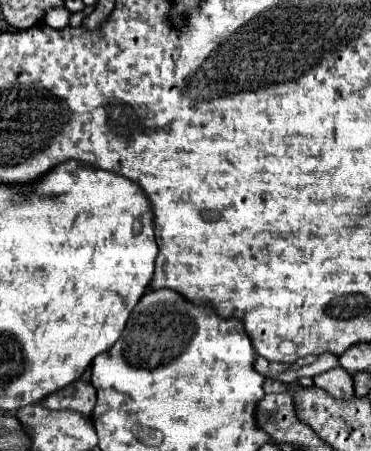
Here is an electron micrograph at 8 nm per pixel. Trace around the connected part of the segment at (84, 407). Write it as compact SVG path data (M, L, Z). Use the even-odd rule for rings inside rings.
M90 368L70 386L62 388L56 394L44 398L44 406L50 410L74 410L84 416L90 416L96 404L96 390L90 382Z

